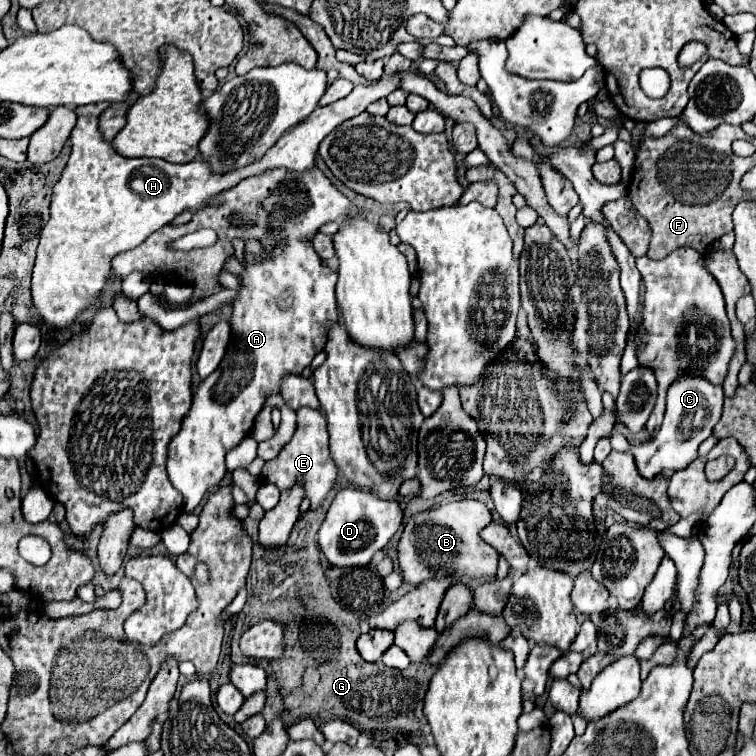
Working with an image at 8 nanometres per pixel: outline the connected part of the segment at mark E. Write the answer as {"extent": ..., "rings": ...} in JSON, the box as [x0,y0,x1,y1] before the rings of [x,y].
{"extent":[262,408,336,510],"rings":[[[298,408],[296,410],[298,422],[296,422],[296,432],[290,442],[282,446],[278,456],[274,460],[268,460],[262,470],[262,480],[276,484],[280,490],[288,490],[296,484],[304,488],[306,498],[310,500],[310,510],[320,508],[328,492],[336,484],[336,466],[332,464],[330,452],[328,452],[328,432],[326,432],[326,420],[322,410],[314,408]]]}

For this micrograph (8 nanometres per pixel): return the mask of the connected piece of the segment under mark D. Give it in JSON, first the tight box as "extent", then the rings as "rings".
{"extent":[318,488,404,568],"rings":[[[344,488],[336,494],[326,520],[318,530],[318,544],[330,564],[348,568],[348,566],[366,566],[372,556],[382,550],[396,530],[404,522],[404,510],[396,500],[380,500],[368,490]]]}

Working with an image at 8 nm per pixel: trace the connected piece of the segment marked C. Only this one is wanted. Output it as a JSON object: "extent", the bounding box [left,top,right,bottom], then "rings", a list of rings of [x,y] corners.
{"extent":[632,376,724,478],"rings":[[[680,376],[668,388],[666,396],[666,416],[662,428],[656,436],[640,446],[632,446],[638,472],[644,478],[652,478],[662,472],[676,472],[686,468],[694,458],[698,446],[712,434],[712,428],[718,424],[722,414],[724,390],[720,384],[712,384],[708,378],[700,376]]]}

